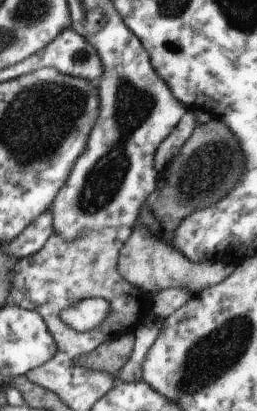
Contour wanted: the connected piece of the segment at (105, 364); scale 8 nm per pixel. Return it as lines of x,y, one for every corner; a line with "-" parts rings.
133,332
117,337
112,341
106,341
98,349
94,349
88,356
76,361
78,365
86,365
86,369
98,369
108,375
112,375
115,381
119,381
120,369
132,355
135,335

